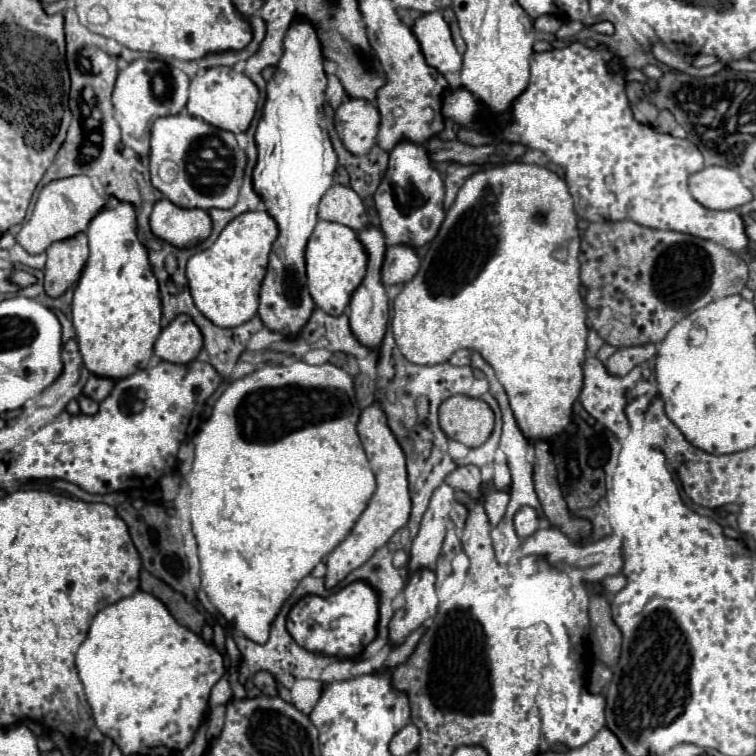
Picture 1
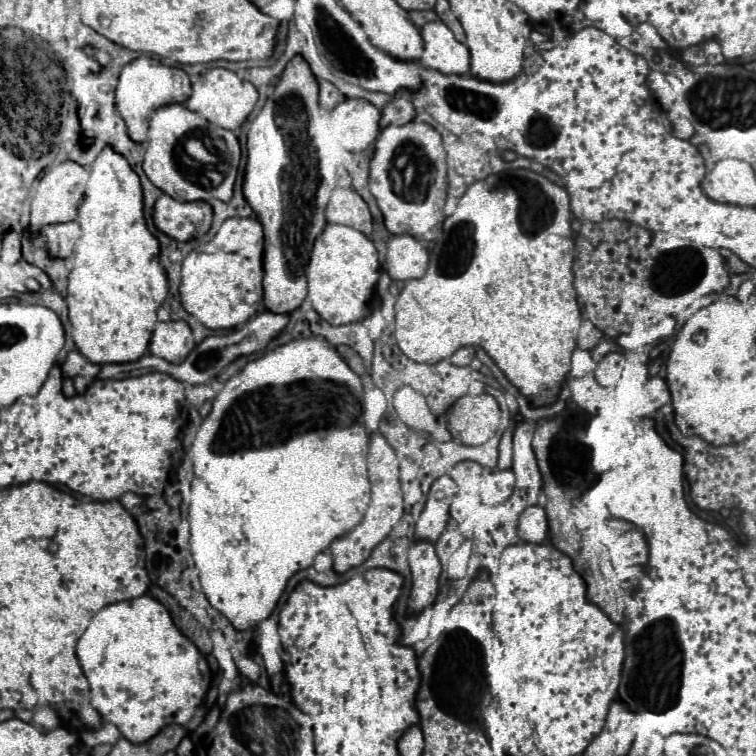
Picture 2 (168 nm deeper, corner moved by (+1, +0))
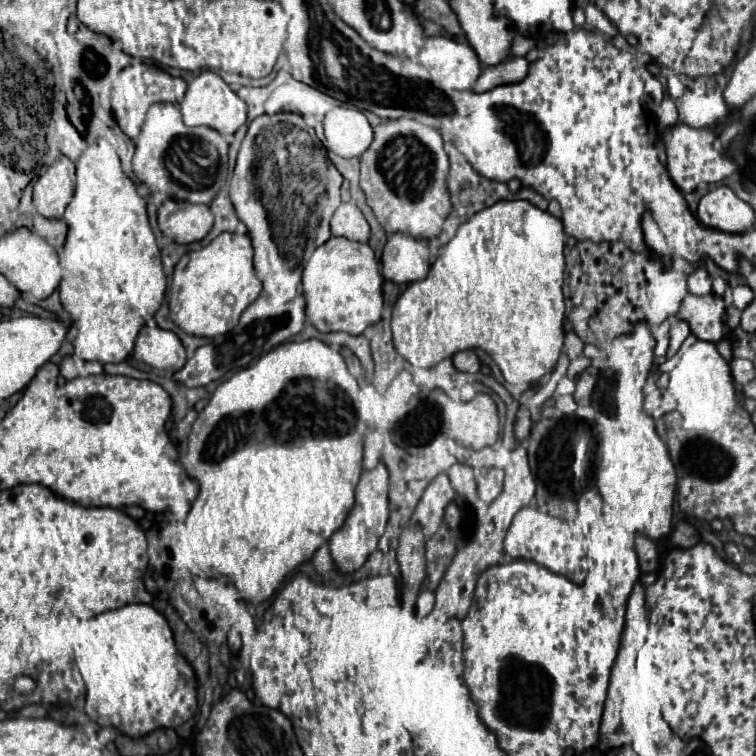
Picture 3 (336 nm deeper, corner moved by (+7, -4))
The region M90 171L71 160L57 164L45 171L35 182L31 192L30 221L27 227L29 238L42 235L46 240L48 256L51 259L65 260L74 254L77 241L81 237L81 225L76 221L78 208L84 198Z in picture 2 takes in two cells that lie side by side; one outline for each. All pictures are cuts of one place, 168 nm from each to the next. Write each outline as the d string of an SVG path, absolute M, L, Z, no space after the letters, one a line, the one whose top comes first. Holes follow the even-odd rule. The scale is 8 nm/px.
M67 160L63 164L57 164L45 171L45 174L35 182L35 188L31 192L31 217L26 230L28 237L32 239L42 235L45 226L76 221L78 208L84 198L89 177L90 171L87 168L82 168L80 164L71 160Z
M74 221L45 226L42 236L46 240L49 258L65 260L74 254L77 241L81 237L81 225Z

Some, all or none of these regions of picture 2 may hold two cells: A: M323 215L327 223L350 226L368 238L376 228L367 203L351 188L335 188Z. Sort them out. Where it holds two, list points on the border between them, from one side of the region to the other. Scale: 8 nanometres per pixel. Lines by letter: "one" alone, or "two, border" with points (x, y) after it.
A: one

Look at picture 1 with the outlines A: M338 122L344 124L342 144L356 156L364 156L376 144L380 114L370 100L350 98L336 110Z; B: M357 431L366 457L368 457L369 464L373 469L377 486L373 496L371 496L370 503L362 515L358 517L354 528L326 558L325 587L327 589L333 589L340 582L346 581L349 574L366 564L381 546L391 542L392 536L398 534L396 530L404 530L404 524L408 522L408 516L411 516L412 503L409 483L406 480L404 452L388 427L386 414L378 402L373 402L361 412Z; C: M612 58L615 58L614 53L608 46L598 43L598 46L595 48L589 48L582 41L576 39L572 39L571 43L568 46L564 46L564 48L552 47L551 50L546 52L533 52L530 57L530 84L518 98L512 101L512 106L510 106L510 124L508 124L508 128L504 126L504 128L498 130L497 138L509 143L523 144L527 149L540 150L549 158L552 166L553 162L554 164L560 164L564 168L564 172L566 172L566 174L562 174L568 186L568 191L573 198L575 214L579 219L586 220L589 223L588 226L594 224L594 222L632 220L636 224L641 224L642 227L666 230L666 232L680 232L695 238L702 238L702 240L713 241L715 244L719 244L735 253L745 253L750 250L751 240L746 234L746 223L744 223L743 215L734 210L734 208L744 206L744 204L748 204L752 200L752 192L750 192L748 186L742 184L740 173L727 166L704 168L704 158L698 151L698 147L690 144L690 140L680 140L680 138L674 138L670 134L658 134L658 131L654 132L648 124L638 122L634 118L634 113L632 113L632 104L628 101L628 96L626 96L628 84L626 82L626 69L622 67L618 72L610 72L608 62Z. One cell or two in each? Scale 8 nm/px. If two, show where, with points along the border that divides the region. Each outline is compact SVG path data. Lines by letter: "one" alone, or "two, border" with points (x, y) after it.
A: one
B: one
C: two, border (704, 168), (696, 171), (688, 179), (688, 188), (691, 195), (710, 209), (733, 210)

